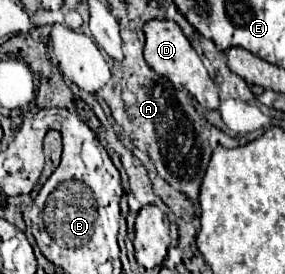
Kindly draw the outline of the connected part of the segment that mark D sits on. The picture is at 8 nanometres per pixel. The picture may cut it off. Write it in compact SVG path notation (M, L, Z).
M151 19L143 25L145 31L145 61L147 65L167 77L175 89L183 89L189 91L203 109L217 109L219 107L219 91L215 87L215 83L211 81L203 61L199 59L199 55L195 53L195 49L191 47L189 39L183 35L183 31L179 29L179 25L175 21L167 21L167 19Z

